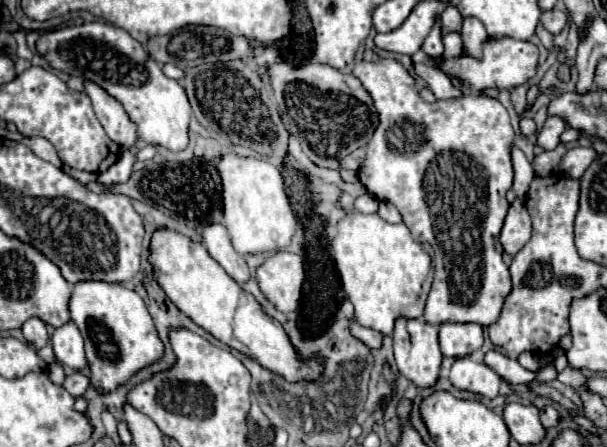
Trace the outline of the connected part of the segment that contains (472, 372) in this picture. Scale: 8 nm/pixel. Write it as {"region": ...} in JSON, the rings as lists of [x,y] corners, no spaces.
{"region":[[[462,357],[454,361],[450,369],[450,381],[456,389],[466,389],[492,399],[498,395],[500,375],[484,363],[472,361],[470,357]]]}

